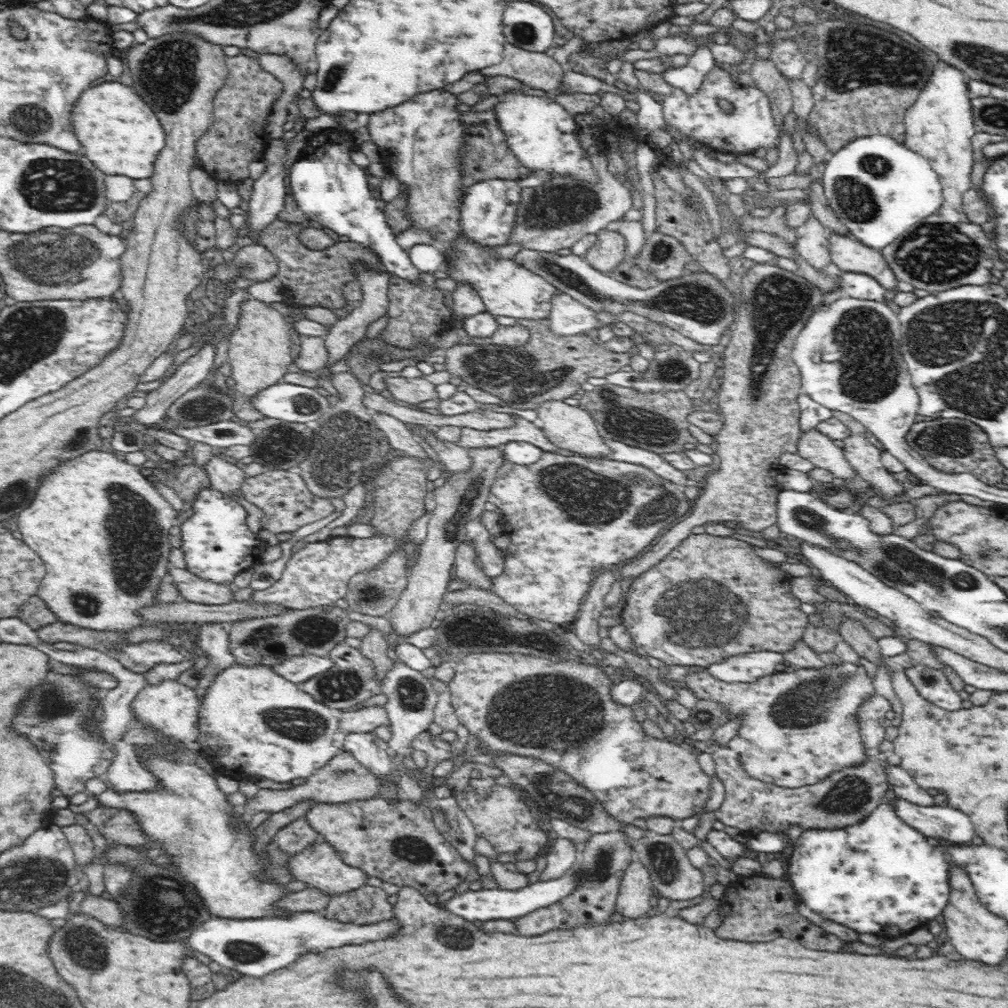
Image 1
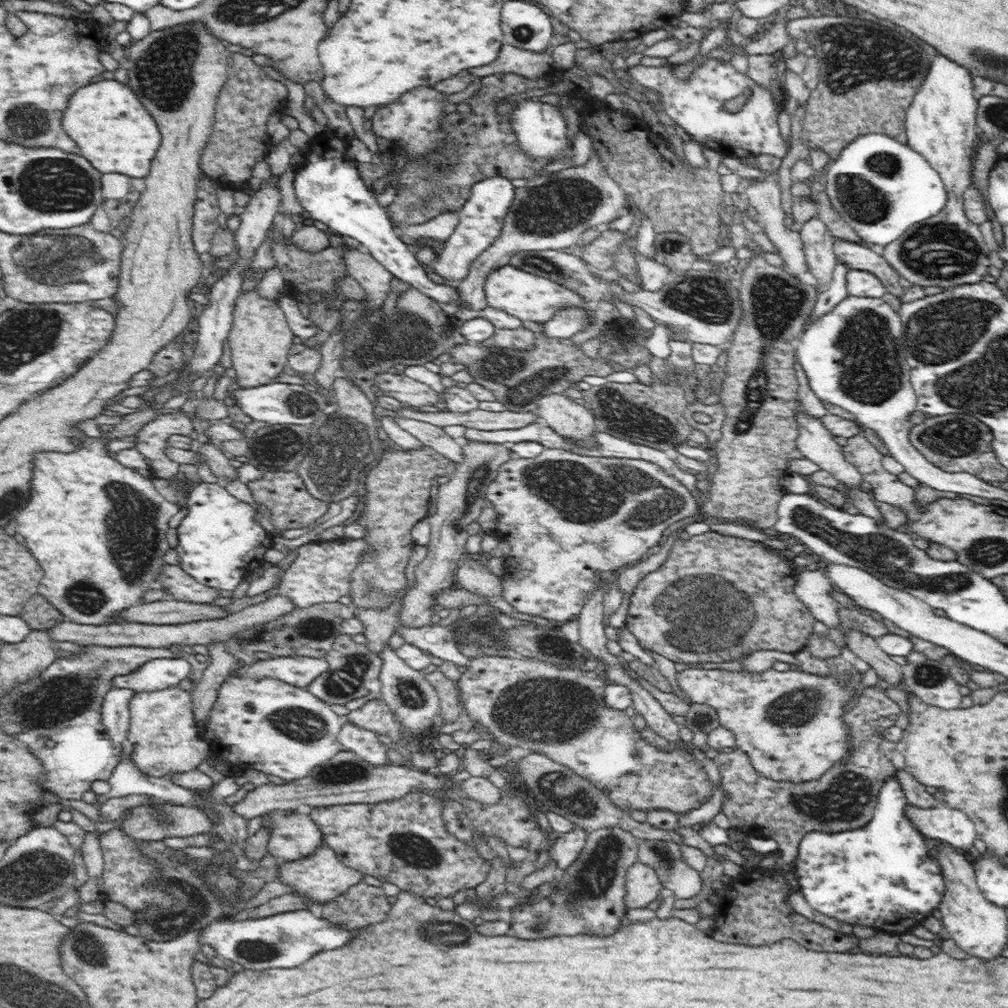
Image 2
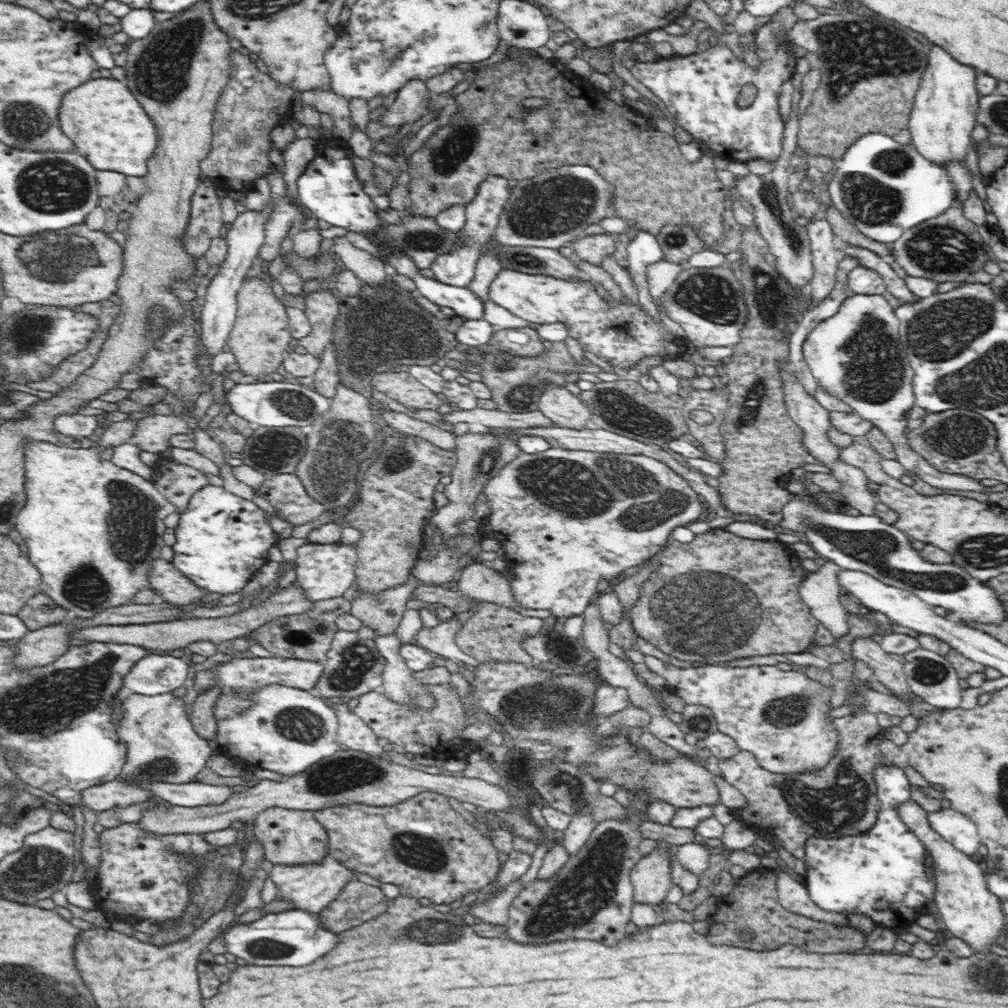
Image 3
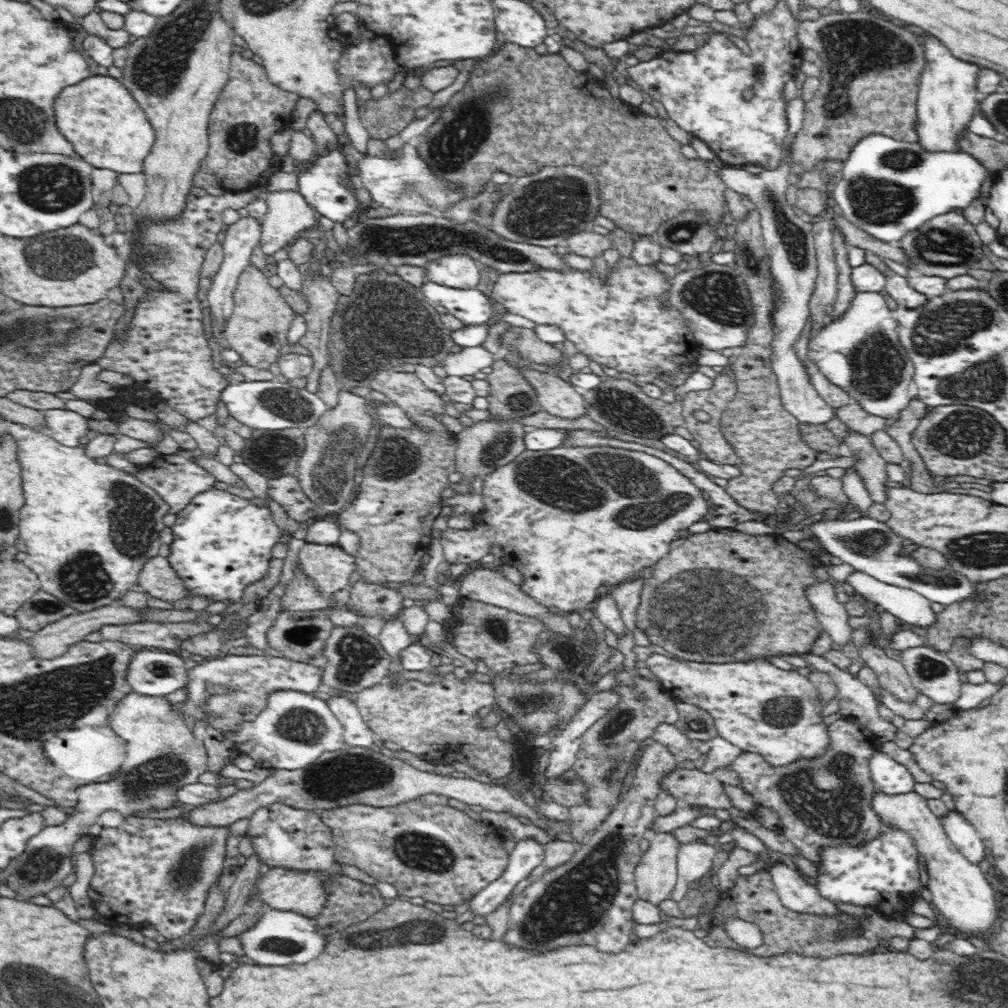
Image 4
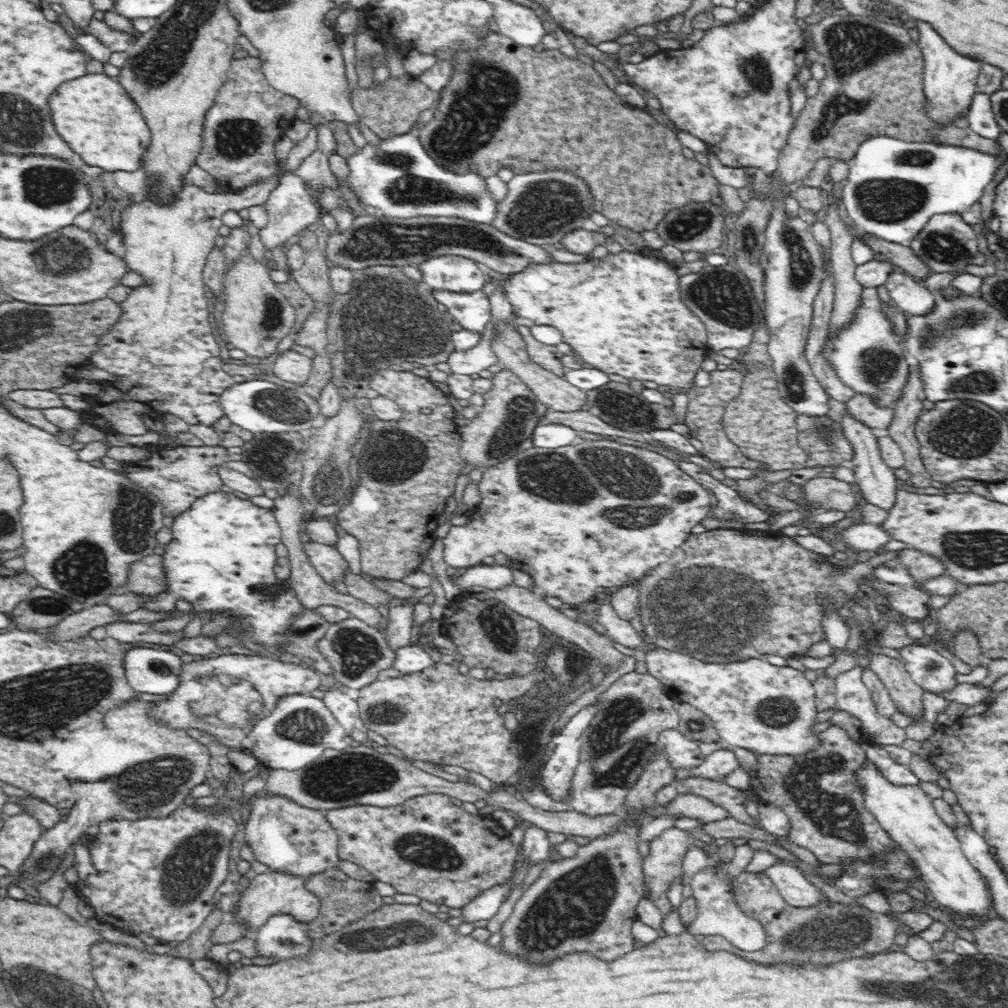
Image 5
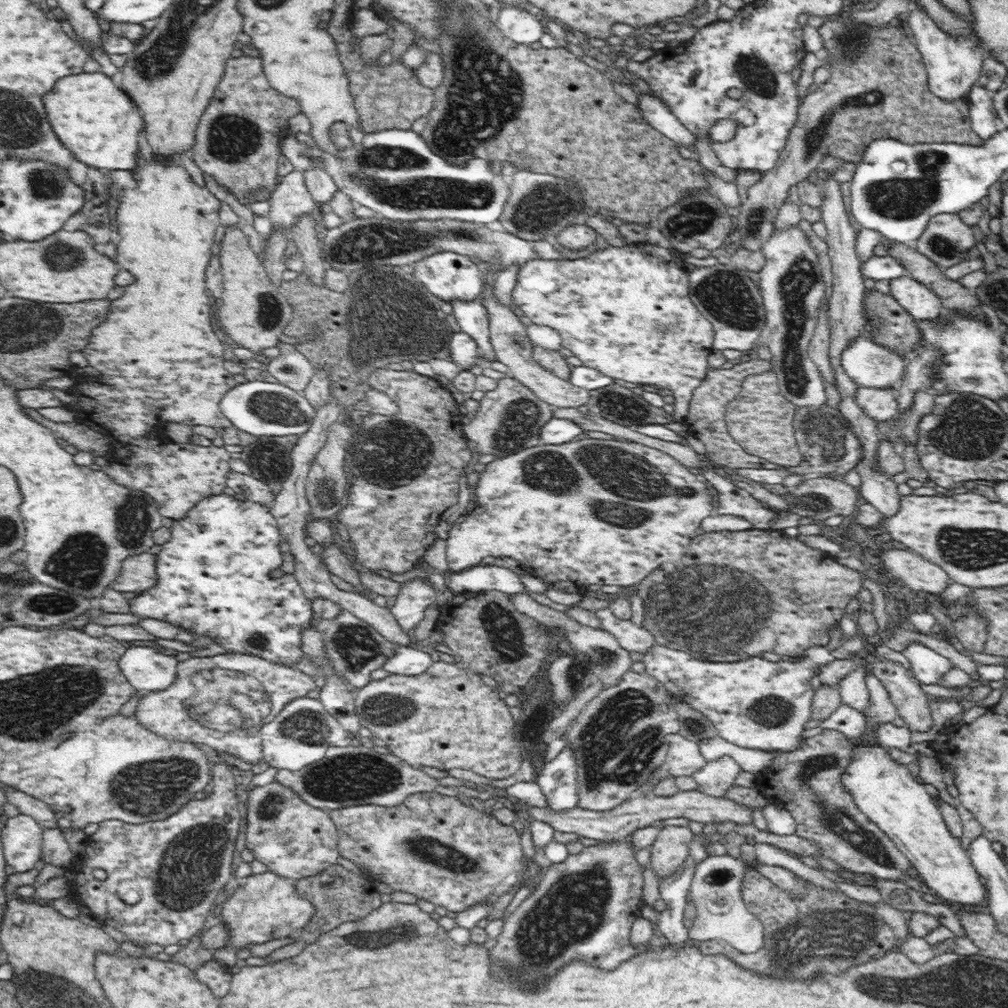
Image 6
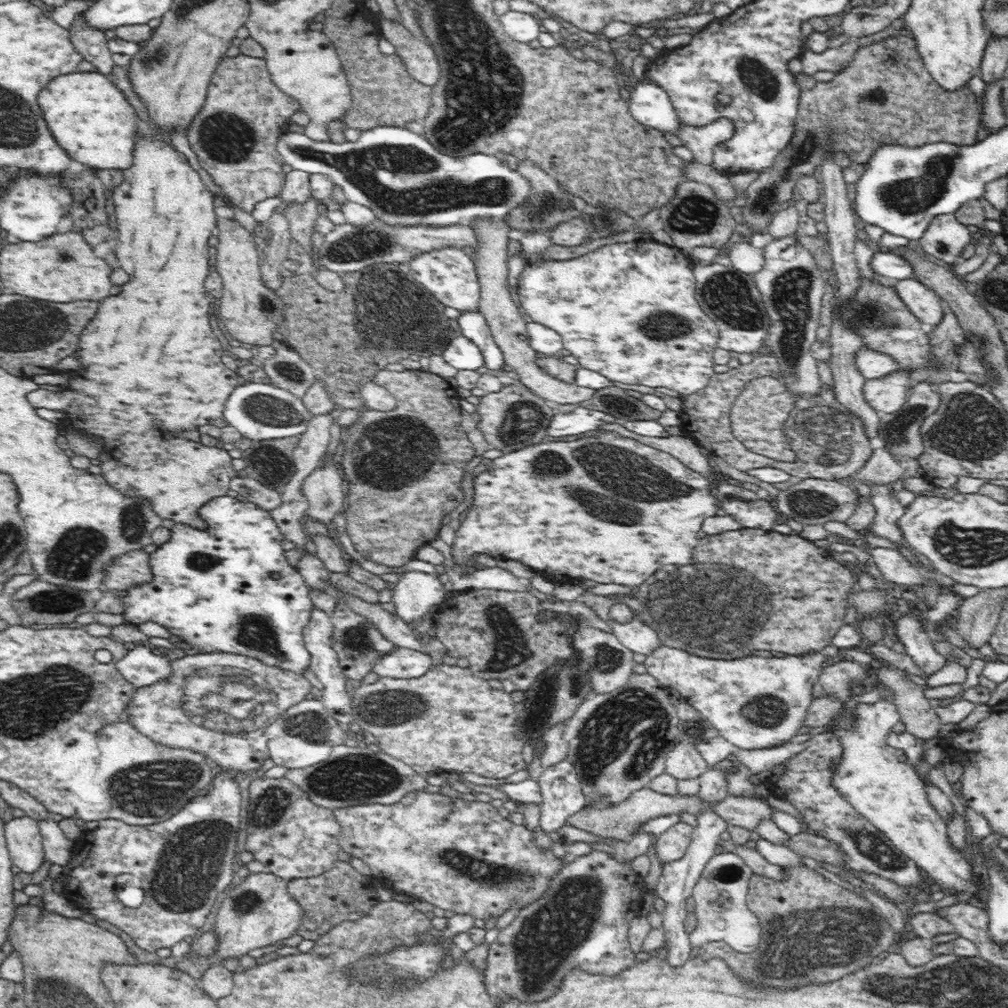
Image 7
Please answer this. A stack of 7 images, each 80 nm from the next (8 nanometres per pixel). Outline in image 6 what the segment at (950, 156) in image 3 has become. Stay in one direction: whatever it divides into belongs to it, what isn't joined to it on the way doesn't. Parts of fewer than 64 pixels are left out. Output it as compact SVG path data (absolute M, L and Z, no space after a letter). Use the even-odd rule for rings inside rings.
M916 6L914 12L910 12L908 16L908 26L914 33L916 40L916 48L921 53L921 59L927 68L928 89L946 101L956 100L957 98L966 97L970 89L977 84L982 70L982 56L988 50L986 44L982 44L974 34L970 36L962 36L962 38L954 38L950 34L942 32L936 22L926 14L926 10L922 10L920 6Z

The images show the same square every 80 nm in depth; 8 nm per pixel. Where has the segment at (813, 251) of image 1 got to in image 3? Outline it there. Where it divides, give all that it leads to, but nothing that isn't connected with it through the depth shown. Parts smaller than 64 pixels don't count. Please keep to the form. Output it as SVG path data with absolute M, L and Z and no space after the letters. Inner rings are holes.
M813 218L807 224L807 229L812 249L813 278L808 285L811 293L809 306L812 308L832 294L837 267L844 254L840 252L839 242L825 218Z

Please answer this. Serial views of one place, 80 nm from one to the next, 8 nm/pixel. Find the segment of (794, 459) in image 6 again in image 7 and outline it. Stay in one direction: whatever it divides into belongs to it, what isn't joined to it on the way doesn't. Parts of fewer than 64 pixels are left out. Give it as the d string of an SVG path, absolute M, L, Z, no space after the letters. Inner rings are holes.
M762 376L746 382L742 392L733 400L729 412L730 428L736 437L748 450L755 455L762 455L777 461L792 462L798 457L792 449L784 424L795 407L792 393L784 384L771 376Z

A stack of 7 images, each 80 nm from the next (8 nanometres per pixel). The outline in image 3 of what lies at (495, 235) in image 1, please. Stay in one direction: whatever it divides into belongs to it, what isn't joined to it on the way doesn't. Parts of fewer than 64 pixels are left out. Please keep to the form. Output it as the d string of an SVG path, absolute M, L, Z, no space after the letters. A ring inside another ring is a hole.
M488 176L482 181L476 192L476 196L466 206L466 224L460 228L458 240L452 246L450 252L446 252L434 258L431 264L434 279L448 284L464 288L474 280L475 267L481 256L481 248L493 238L496 230L499 216L504 210L508 198L510 198L511 187L508 185L508 179L503 176Z

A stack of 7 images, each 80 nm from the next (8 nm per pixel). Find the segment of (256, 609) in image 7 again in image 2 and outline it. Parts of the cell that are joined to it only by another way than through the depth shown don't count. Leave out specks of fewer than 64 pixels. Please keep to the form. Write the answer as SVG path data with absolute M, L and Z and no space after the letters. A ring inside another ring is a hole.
M198 483L189 493L186 500L188 514L184 516L178 526L178 546L175 550L178 554L179 567L195 578L204 586L211 586L217 590L232 590L244 580L244 576L260 567L266 555L266 550L273 546L273 537L256 522L259 512L250 504L234 498L223 486L216 484Z

